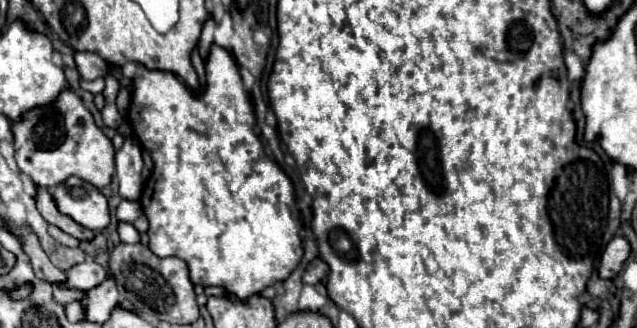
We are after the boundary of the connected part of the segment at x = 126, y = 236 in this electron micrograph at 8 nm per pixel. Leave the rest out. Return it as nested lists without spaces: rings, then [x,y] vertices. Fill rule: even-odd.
[[[117,222],[117,232],[119,232],[121,242],[125,242],[125,244],[137,244],[139,242],[139,232],[133,228],[133,224]]]

